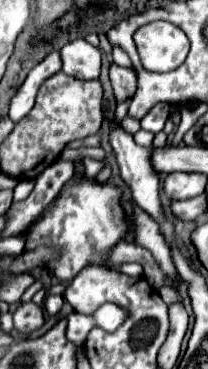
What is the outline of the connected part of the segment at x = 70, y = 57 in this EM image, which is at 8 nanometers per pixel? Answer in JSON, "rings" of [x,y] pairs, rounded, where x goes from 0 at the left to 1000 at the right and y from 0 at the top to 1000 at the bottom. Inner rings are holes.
{"rings":[[[370,103],[293,130],[303,195],[380,217],[457,217],[486,195],[486,136]]]}

